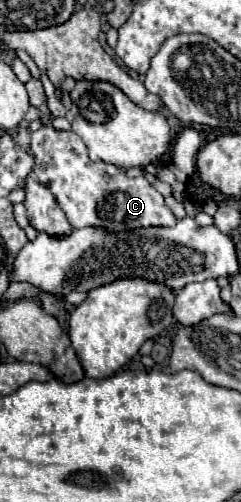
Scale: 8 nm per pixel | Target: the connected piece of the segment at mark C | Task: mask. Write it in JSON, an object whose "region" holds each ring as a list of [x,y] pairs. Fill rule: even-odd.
{"region":[[[42,125],[32,133],[34,153],[34,175],[44,183],[56,197],[58,205],[66,213],[72,227],[98,225],[108,231],[124,231],[136,227],[174,227],[176,217],[166,205],[164,197],[144,179],[130,179],[124,169],[92,161],[84,141],[74,131],[58,131],[52,125]]]}

